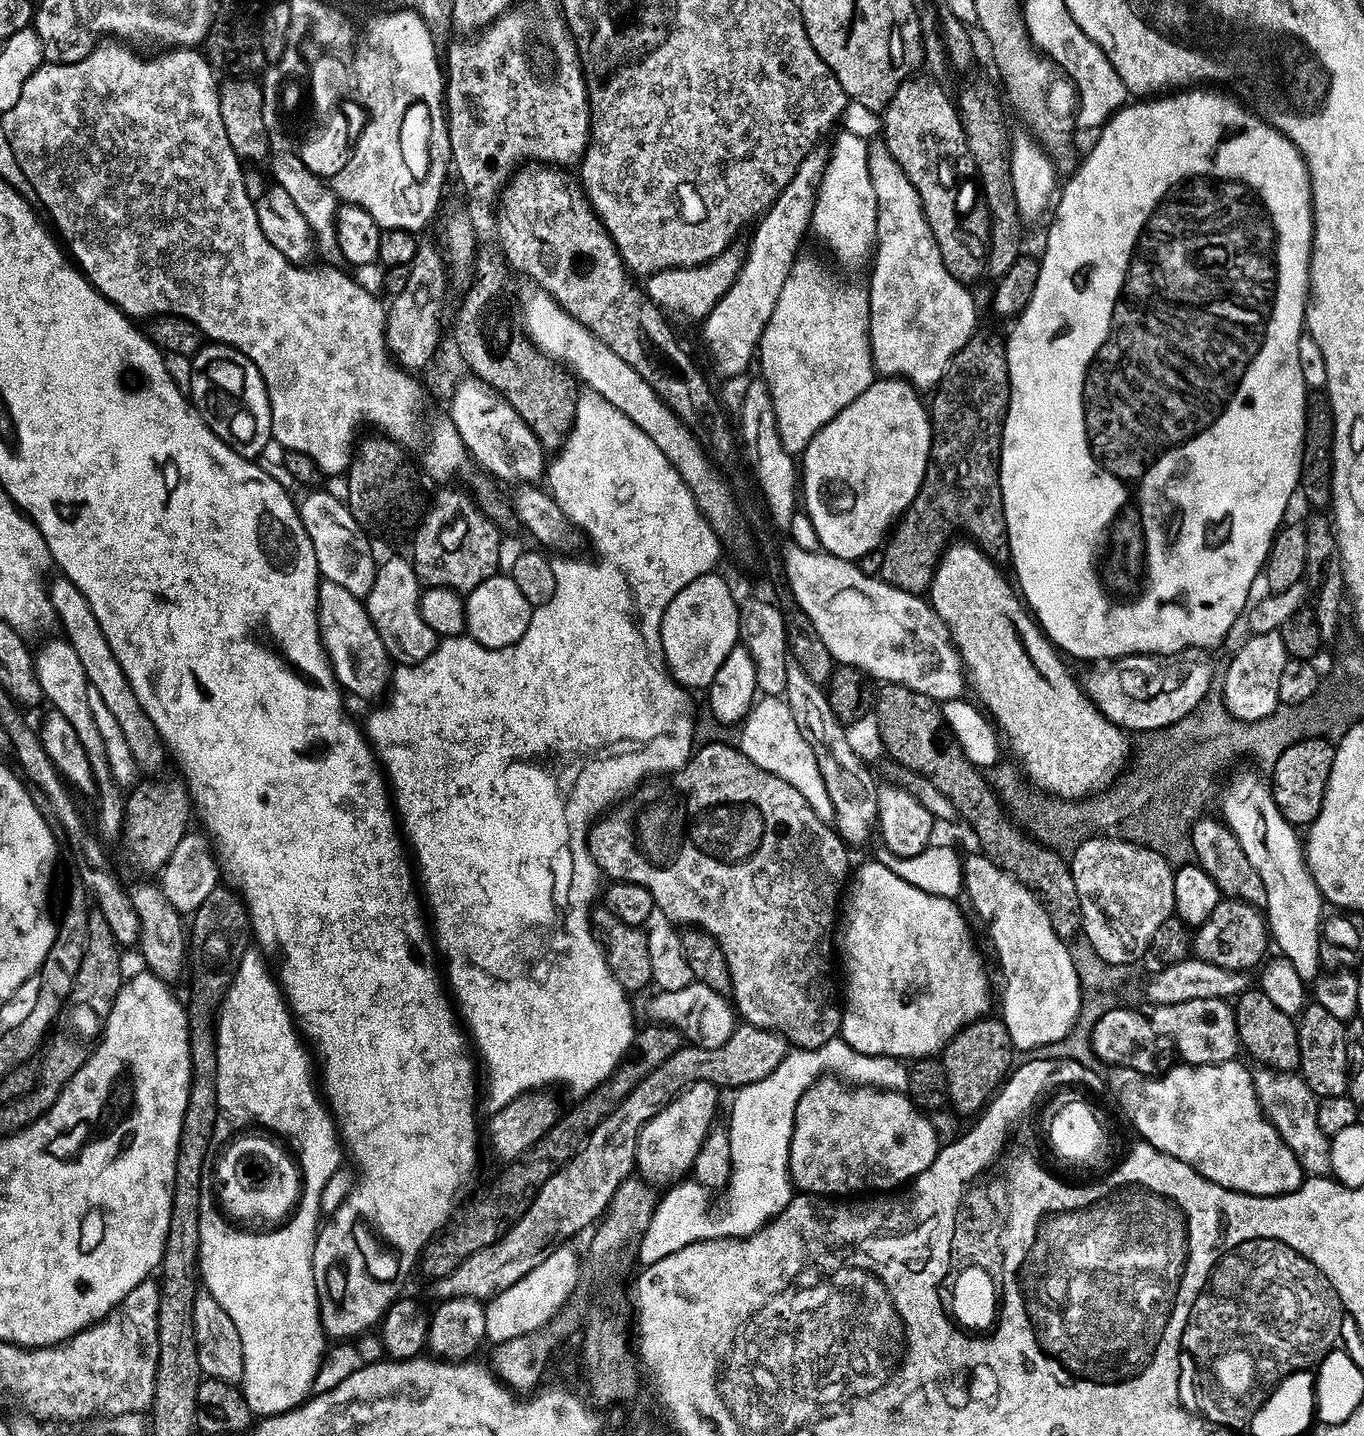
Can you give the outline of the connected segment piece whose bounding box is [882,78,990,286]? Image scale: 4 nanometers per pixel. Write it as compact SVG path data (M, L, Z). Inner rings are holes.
M920 78L905 80L892 95L888 107L883 109L882 143L890 150L894 162L902 166L906 178L918 192L924 217L934 234L934 242L942 254L946 270L950 270L955 280L972 286L986 272L990 260L990 248L985 240L990 232L990 220L984 214L968 216L968 192L960 188L960 171L973 167L964 123L954 100L952 102L940 89L939 79L916 79ZM980 236L984 236L984 240Z

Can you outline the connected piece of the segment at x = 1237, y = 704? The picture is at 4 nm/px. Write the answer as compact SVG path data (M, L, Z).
M1279 631L1255 634L1247 637L1238 652L1233 653L1222 684L1223 703L1227 711L1244 722L1257 721L1268 717L1278 709L1280 677L1287 662L1285 643Z

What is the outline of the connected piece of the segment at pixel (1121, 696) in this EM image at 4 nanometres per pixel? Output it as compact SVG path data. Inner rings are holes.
M1196 650L1183 654L1137 654L1135 656L1118 656L1095 661L1092 668L1082 679L1082 687L1096 705L1096 708L1111 724L1119 724L1125 730L1142 734L1154 733L1179 720L1184 720L1193 711L1208 700L1208 692L1214 688L1212 682L1212 664L1207 655Z

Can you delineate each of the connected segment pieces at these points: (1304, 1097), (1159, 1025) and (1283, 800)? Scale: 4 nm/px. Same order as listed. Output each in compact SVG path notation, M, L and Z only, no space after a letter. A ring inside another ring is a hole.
M1271 1066L1261 1067L1261 1072L1255 1073L1256 1093L1260 1099L1269 1122L1278 1130L1282 1142L1290 1146L1290 1150L1298 1158L1301 1168L1308 1174L1324 1174L1331 1166L1330 1136L1322 1130L1318 1122L1320 1105L1312 1087L1296 1070L1277 1070Z
M1194 998L1173 1004L1162 1004L1151 1013L1152 1025L1161 1037L1169 1036L1186 1064L1221 1064L1237 1059L1242 1045L1236 1029L1236 1013L1227 999Z
M1310 736L1282 751L1281 757L1270 769L1273 800L1292 825L1310 826L1318 818L1335 757L1336 749L1332 741L1325 740L1323 736Z

